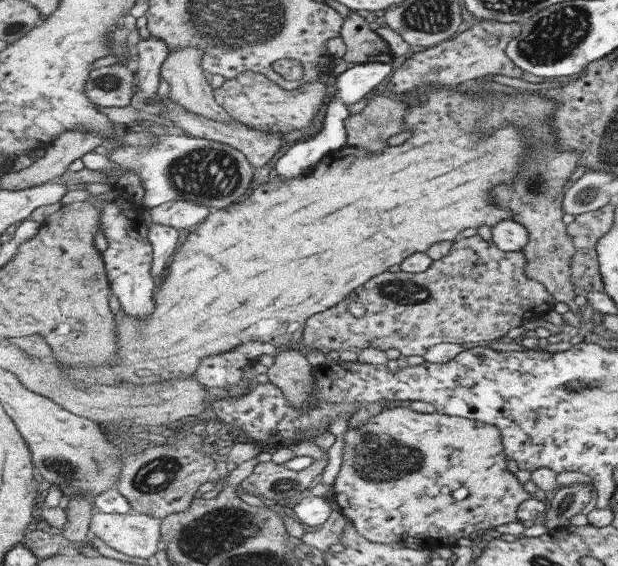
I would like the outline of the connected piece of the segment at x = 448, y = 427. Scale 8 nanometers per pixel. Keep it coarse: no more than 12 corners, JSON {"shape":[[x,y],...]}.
{"shape":[[384,408],[346,431],[359,535],[449,546],[517,523],[502,430]]}

